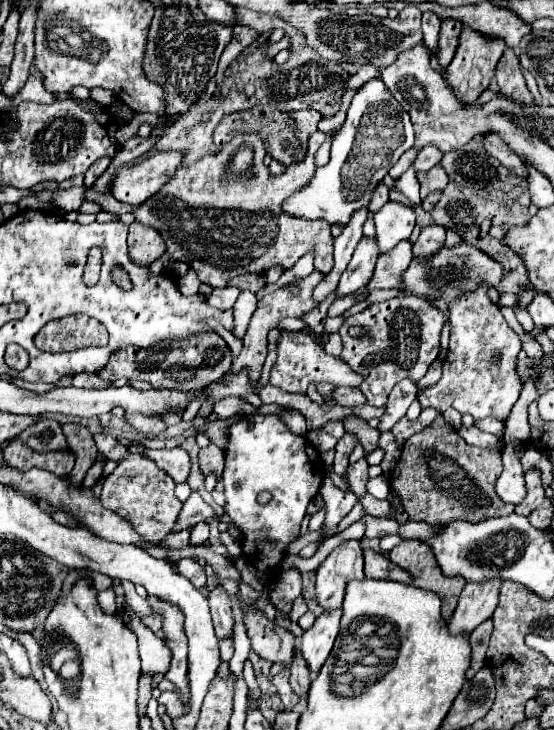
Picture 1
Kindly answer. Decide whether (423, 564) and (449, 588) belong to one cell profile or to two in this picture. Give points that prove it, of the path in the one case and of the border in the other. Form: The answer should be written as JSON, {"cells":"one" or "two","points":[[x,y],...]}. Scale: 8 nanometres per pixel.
{"cells":"one","points":[[429,579]]}

